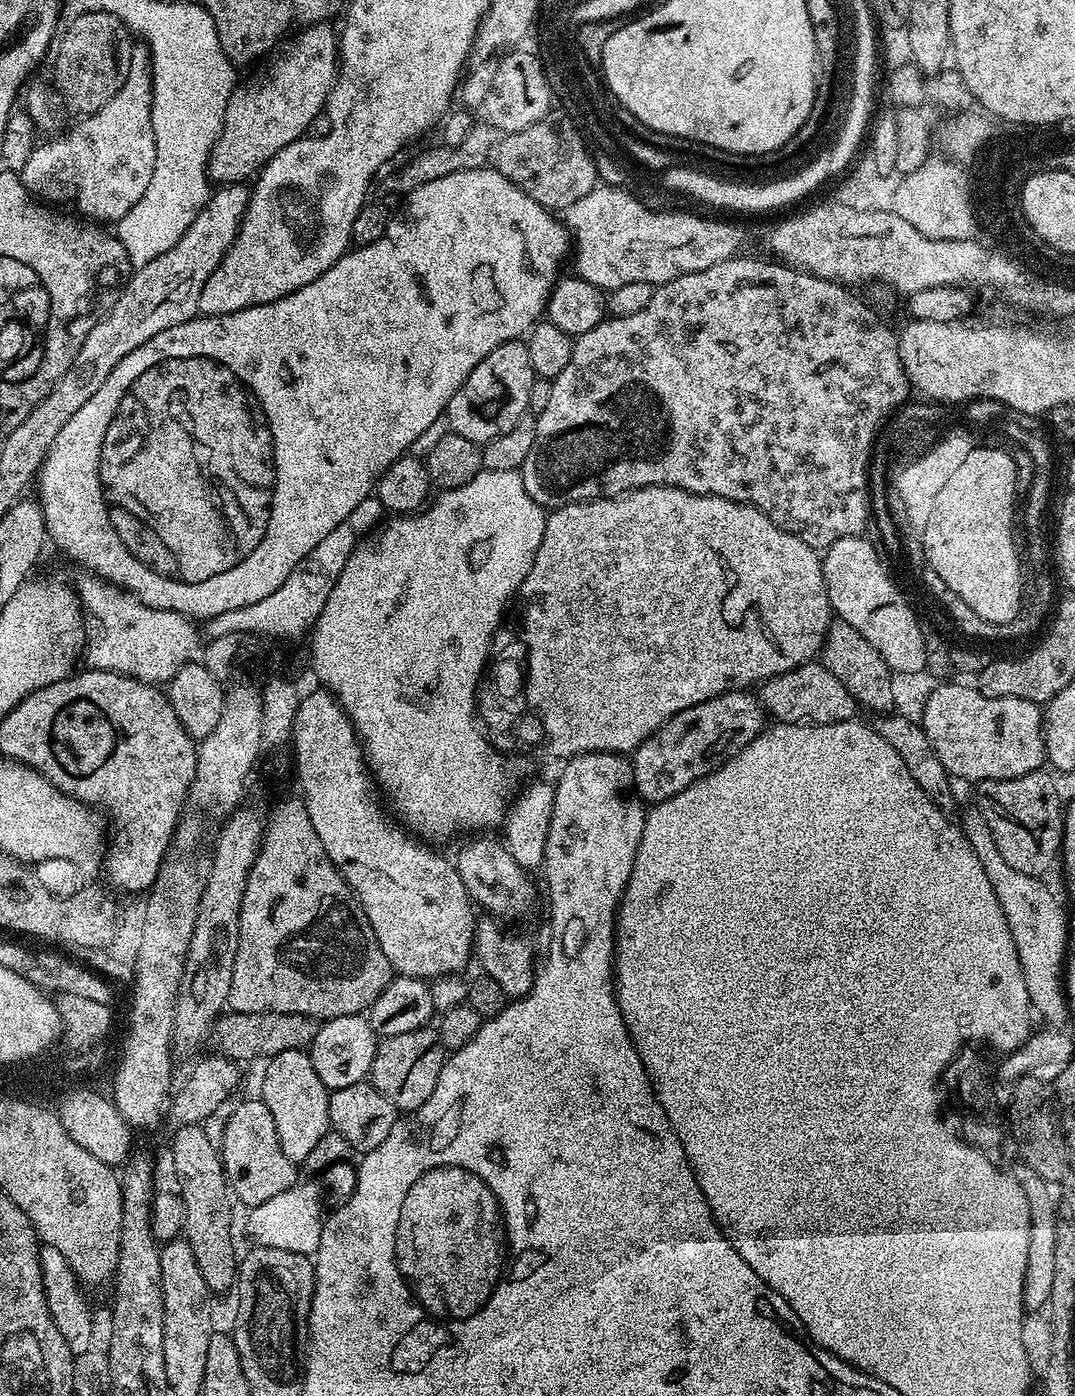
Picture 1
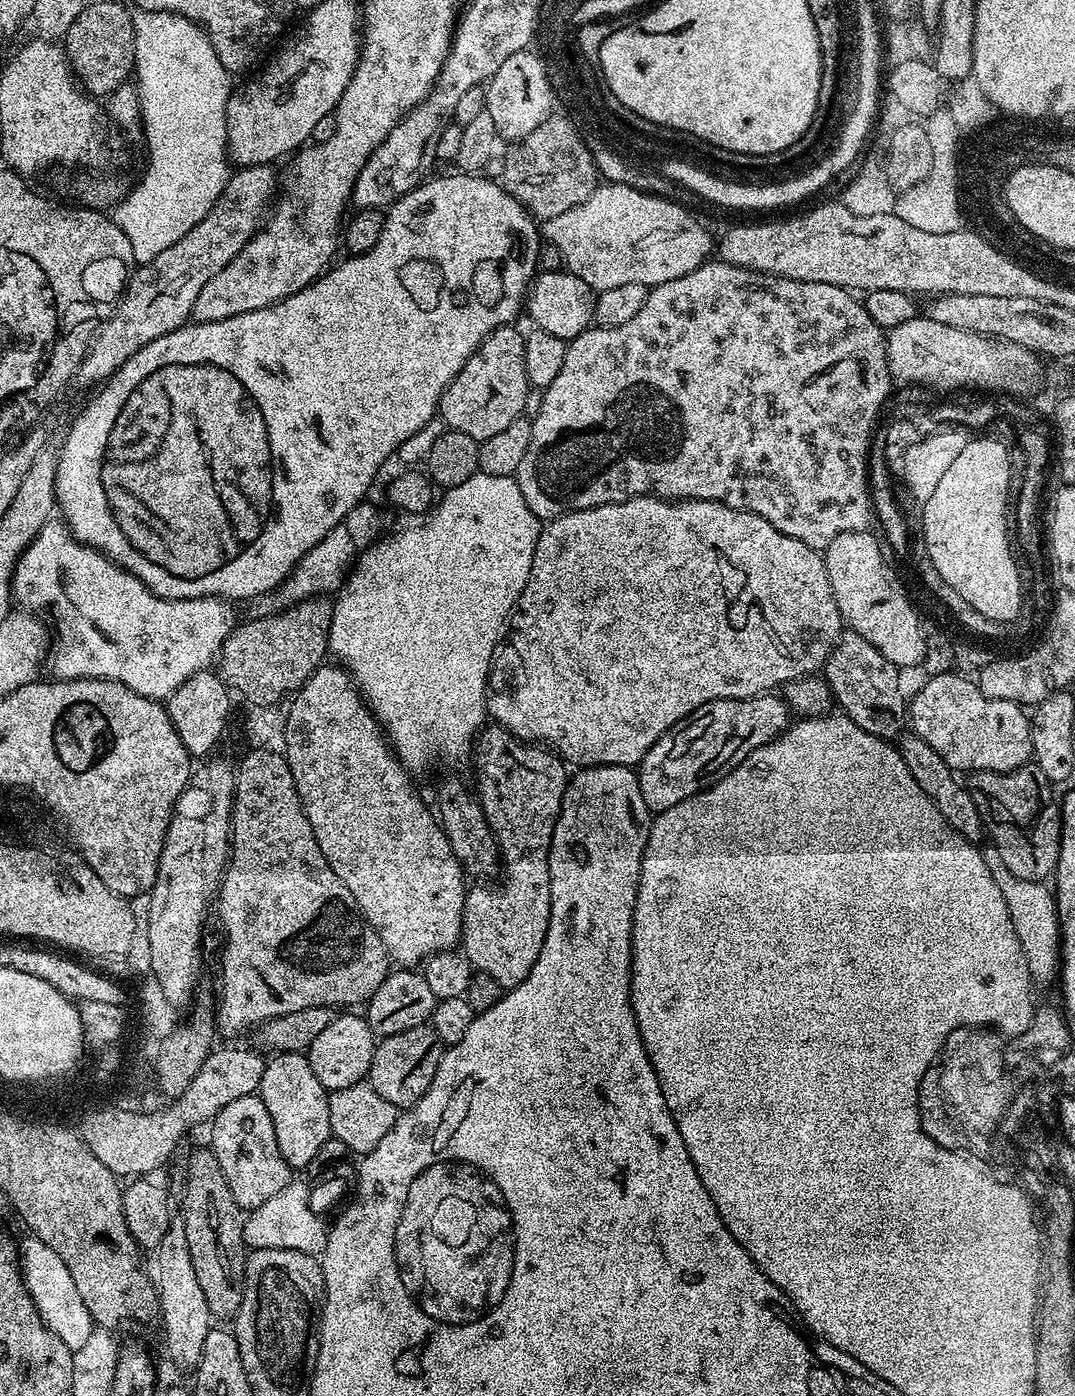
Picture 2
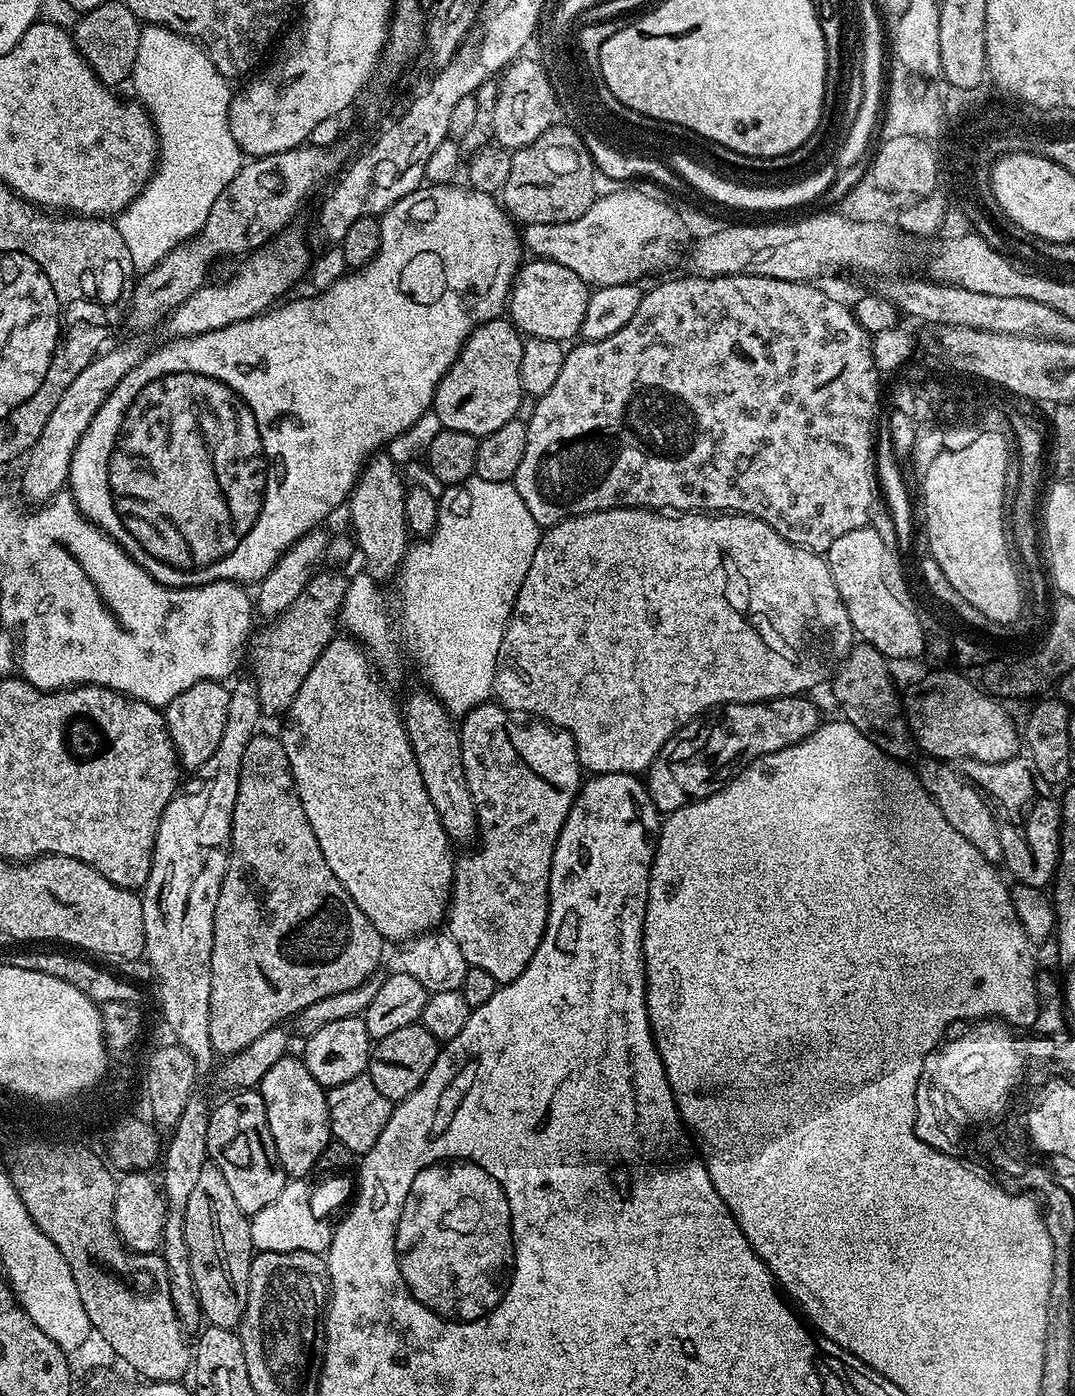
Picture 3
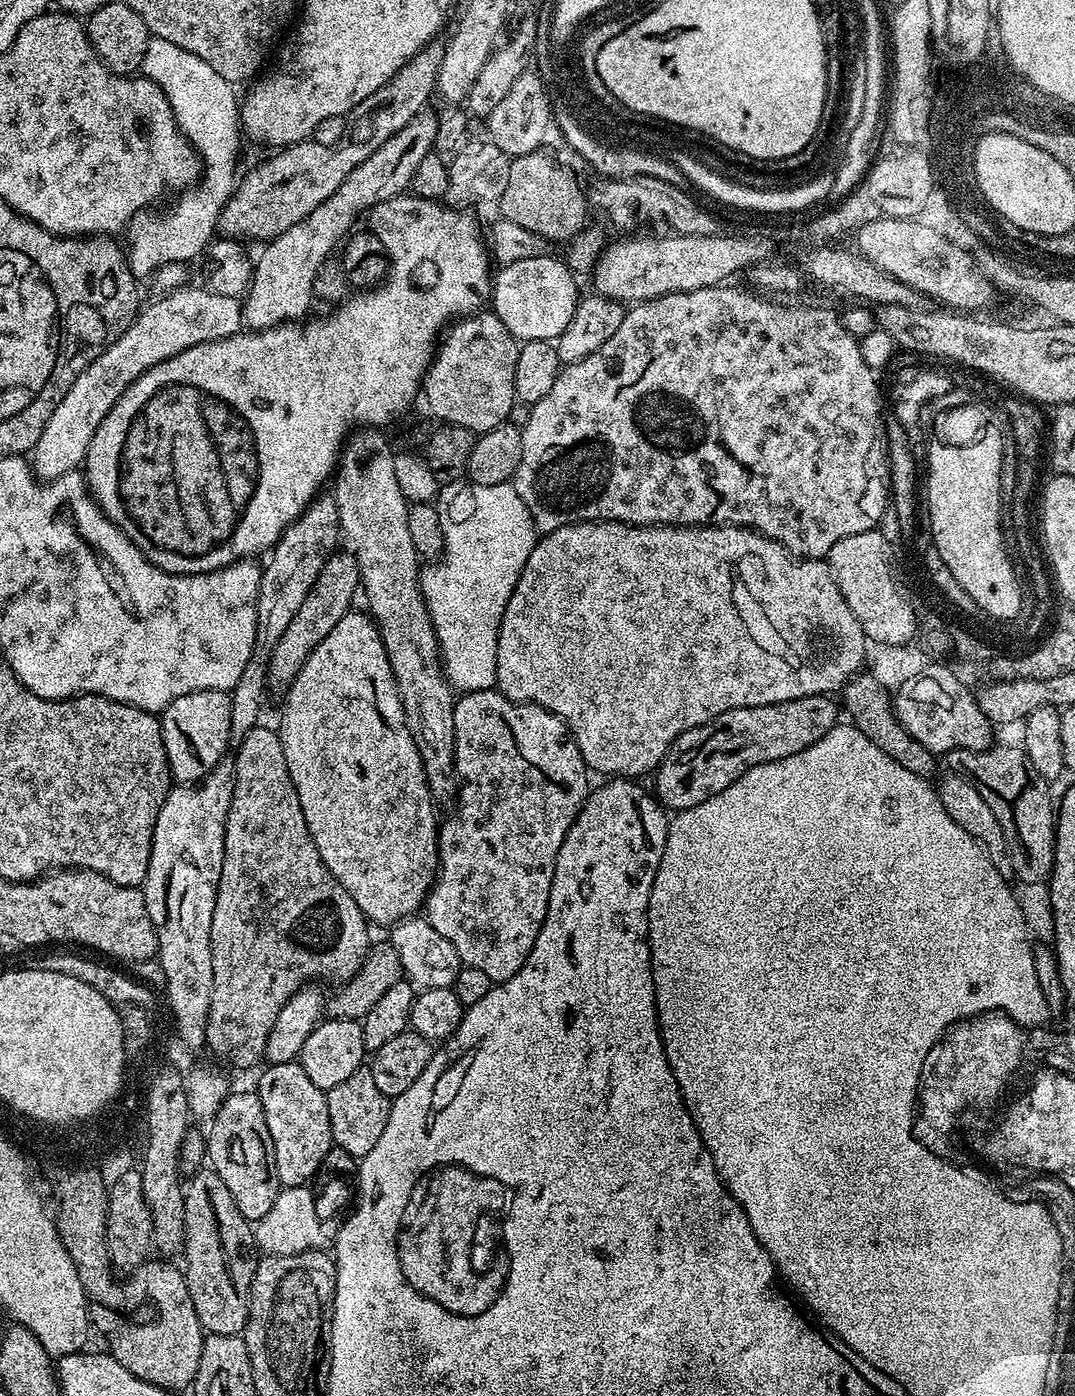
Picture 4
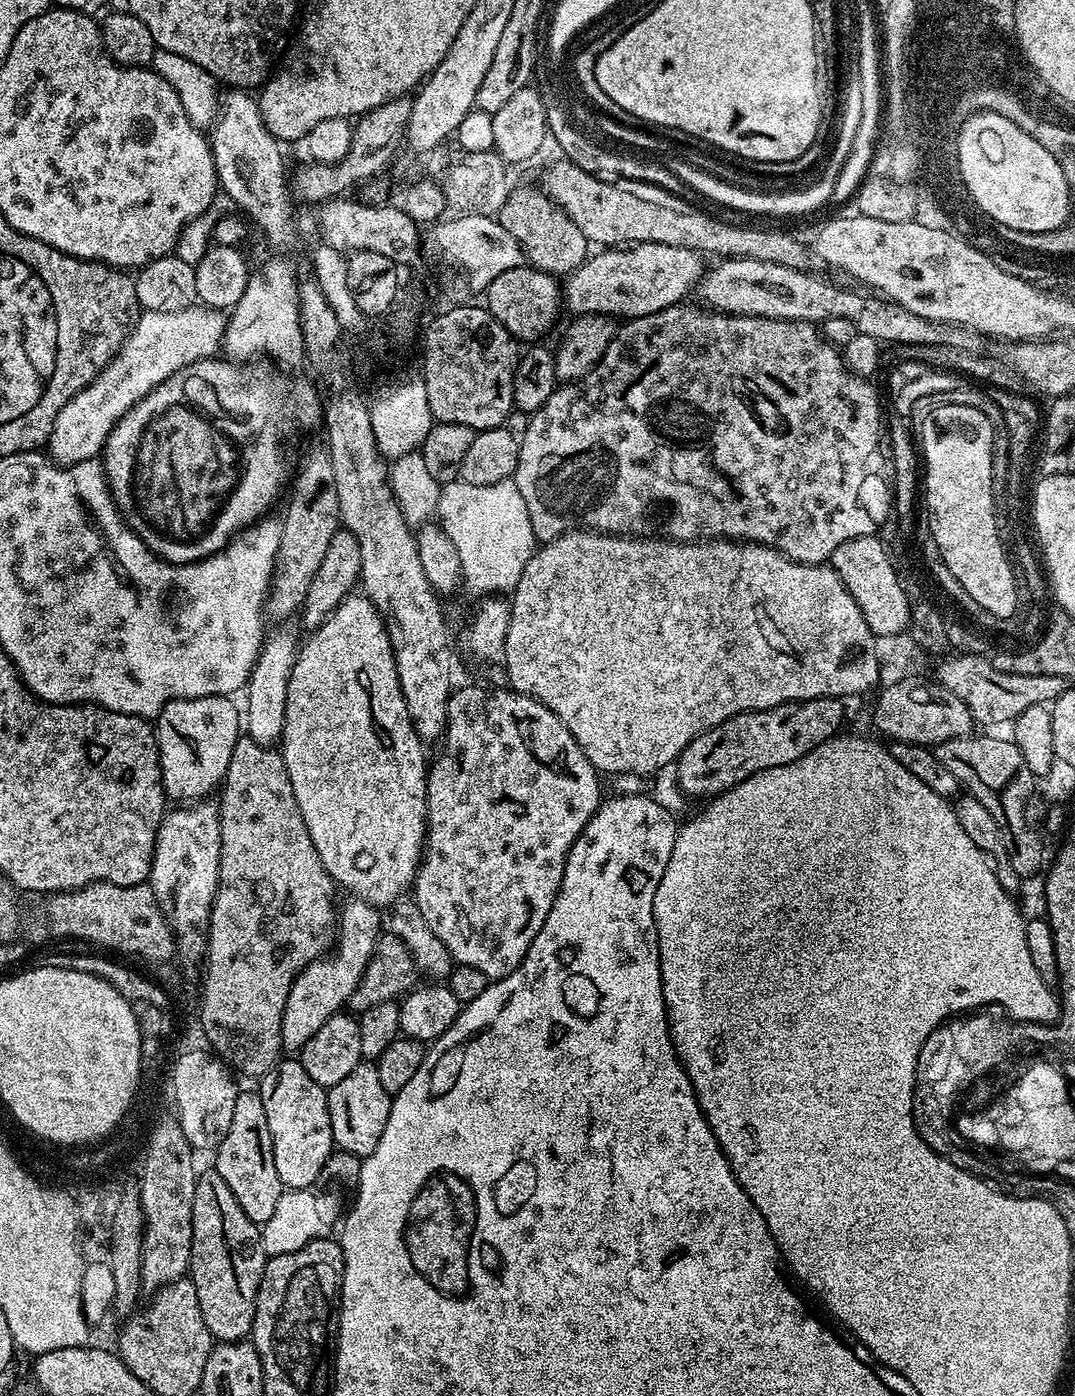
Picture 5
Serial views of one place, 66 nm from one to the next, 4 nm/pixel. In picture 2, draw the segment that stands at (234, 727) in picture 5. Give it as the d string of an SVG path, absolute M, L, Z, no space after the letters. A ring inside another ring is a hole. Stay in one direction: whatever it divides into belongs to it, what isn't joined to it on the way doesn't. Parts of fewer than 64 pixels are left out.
M205 670L186 678L186 682L182 682L182 686L178 686L178 690L174 690L174 694L168 696L166 707L170 714L170 722L174 722L174 730L178 730L178 738L182 738L182 746L186 746L189 756L204 758L211 753L208 751L219 742L220 735L228 728L232 697L233 693L224 684L223 678L212 670Z

